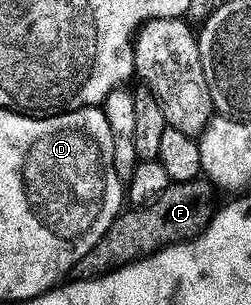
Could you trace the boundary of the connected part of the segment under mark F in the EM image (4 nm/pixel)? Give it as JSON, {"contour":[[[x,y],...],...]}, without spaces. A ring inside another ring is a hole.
{"contour":[[[203,179],[184,185],[172,184],[164,188],[152,203],[136,208],[131,213],[127,211],[116,216],[101,243],[97,243],[97,247],[93,247],[93,251],[89,251],[89,255],[85,255],[85,259],[81,259],[81,263],[75,268],[74,280],[97,281],[109,273],[116,273],[118,269],[126,269],[129,265],[145,261],[162,249],[194,241],[215,218],[215,196],[216,190]]]}

